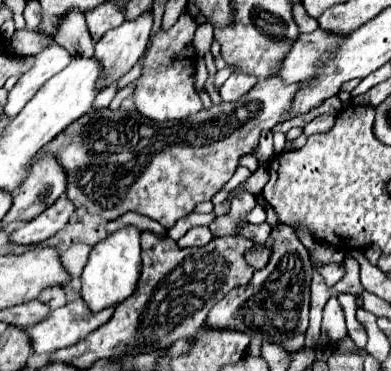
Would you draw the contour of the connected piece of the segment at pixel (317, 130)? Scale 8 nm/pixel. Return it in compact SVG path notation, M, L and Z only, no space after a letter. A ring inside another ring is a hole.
M331 114L317 116L313 122L309 122L309 124L303 128L303 132L305 132L307 136L311 136L311 134L321 134L321 132L327 132L329 128L333 128L333 120L335 120L335 116L331 116Z

